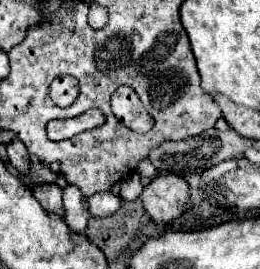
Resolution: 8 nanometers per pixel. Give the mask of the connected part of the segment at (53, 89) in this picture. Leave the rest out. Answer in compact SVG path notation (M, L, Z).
M70 75L56 77L50 85L50 99L58 107L70 107L78 97L78 81Z

